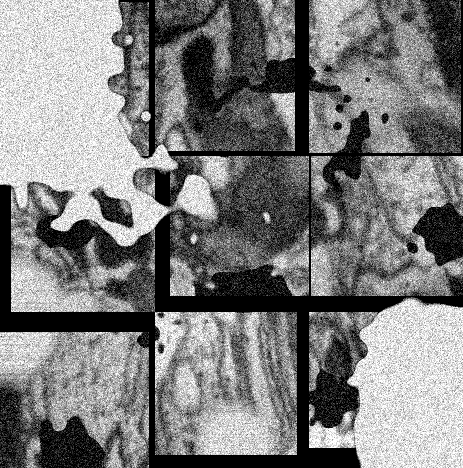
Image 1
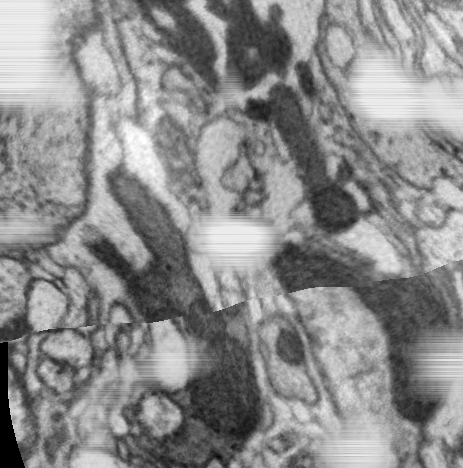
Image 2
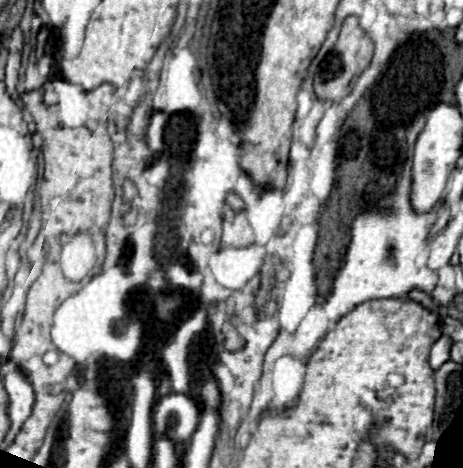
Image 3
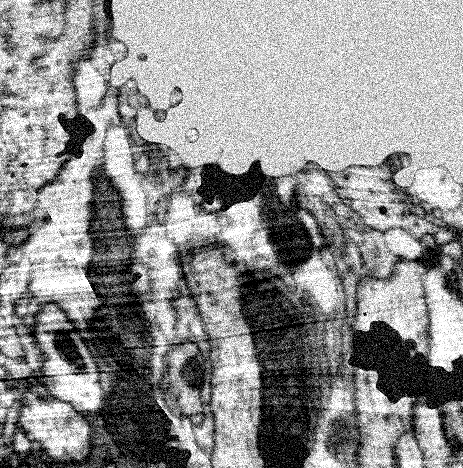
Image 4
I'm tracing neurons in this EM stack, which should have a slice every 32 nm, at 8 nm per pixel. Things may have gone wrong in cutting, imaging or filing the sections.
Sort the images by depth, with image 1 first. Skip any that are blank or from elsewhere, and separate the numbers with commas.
1, 2, 3, 4

